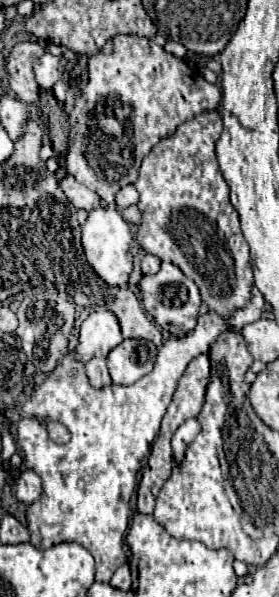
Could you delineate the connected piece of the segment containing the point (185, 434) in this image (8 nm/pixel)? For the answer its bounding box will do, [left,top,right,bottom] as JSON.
[171,418,201,466]

